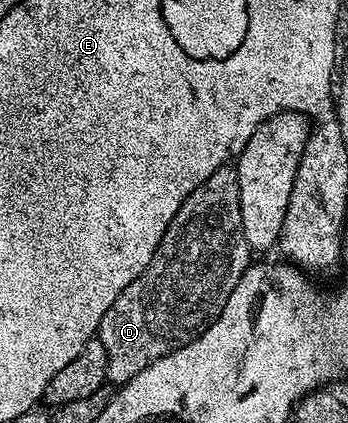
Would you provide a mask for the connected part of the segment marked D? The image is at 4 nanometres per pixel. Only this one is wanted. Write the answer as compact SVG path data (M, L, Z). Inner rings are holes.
M232 165L219 167L194 193L182 201L178 213L174 213L174 221L166 229L162 241L156 247L154 257L150 257L150 265L142 269L142 273L106 309L106 317L102 317L98 337L102 345L106 345L107 382L119 385L138 377L142 369L146 369L154 361L190 345L204 332L204 328L222 313L226 305L226 297L234 293L234 285L242 277L242 273L250 265L250 248L242 233L242 209L238 205L238 177Z

